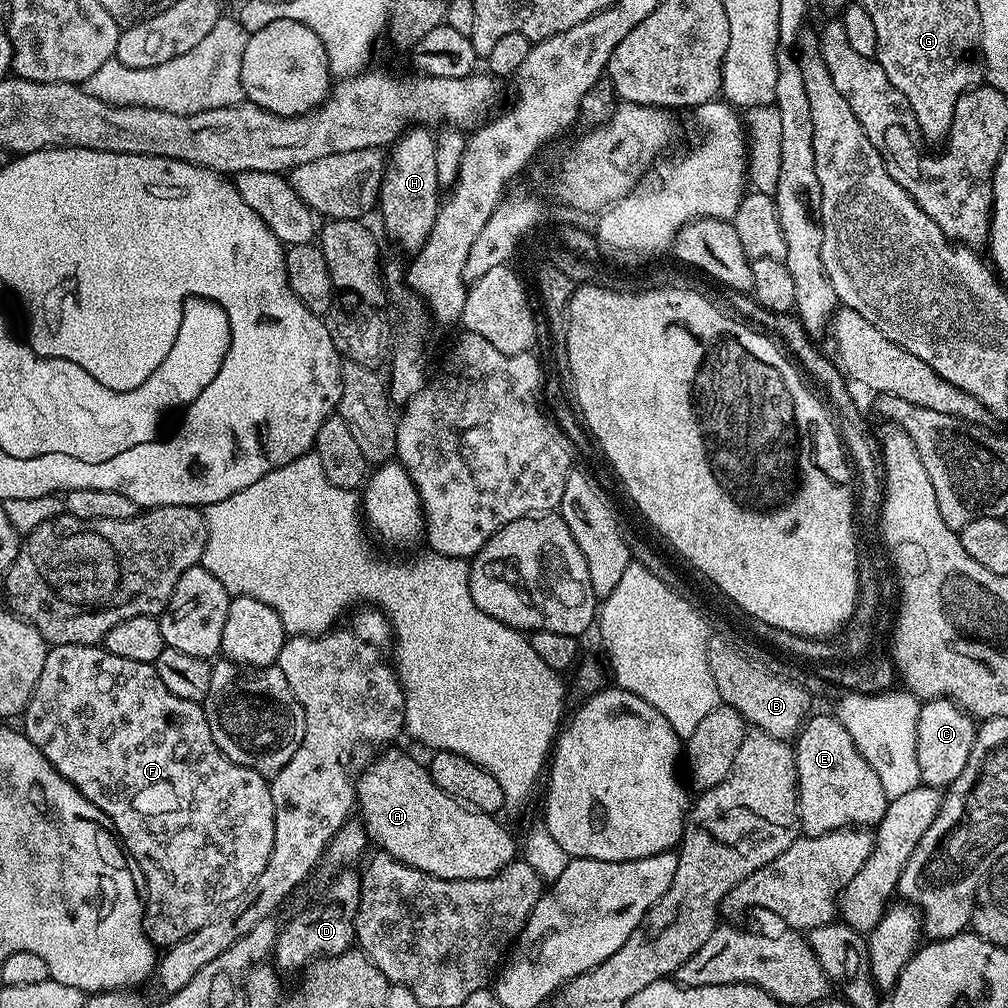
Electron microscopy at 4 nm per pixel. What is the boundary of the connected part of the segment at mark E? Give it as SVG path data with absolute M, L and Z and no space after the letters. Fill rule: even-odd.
M835 715L814 716L801 727L794 740L796 815L799 831L804 836L821 836L827 832L836 832L839 828L879 824L886 814L889 799L886 790L882 790L882 781L878 779L878 774L874 774L874 766L870 766L870 762L866 762L866 758L862 758L858 746L854 746L854 738L850 738L850 734L846 734L846 726L842 726Z

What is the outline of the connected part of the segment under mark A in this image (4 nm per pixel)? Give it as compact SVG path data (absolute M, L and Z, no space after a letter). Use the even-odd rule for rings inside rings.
M384 750L379 753L380 756L361 773L362 778L356 783L356 798L358 801L358 812L361 817L364 817L364 825L368 831L369 841L373 845L376 844L381 853L386 856L392 856L398 862L402 862L406 866L411 868L417 868L422 870L426 874L431 876L437 876L438 878L446 878L447 880L477 880L478 878L490 878L491 876L497 876L502 869L508 867L513 863L518 856L518 844L512 841L512 836L503 828L502 825L496 821L497 817L490 812L479 812L477 808L469 808L467 804L461 804L460 801L455 800L450 794L446 794L432 781L432 773L427 767L424 768L415 760L412 756L407 756L404 752L388 752L392 750Z

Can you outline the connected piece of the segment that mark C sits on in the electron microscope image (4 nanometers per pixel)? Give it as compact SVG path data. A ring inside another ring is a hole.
M925 700L918 714L918 734L916 735L916 753L918 754L918 774L925 788L947 789L948 785L962 774L966 758L976 741L978 724L963 708L951 700Z

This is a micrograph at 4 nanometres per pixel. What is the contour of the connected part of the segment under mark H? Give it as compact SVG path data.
M409 127L404 135L391 145L390 167L387 169L384 183L380 186L378 213L380 212L381 218L384 219L384 228L408 251L408 254L415 254L420 251L430 234L430 230L434 230L434 218L442 203L442 189L438 186L438 165L434 162L435 149L436 137L427 127Z

